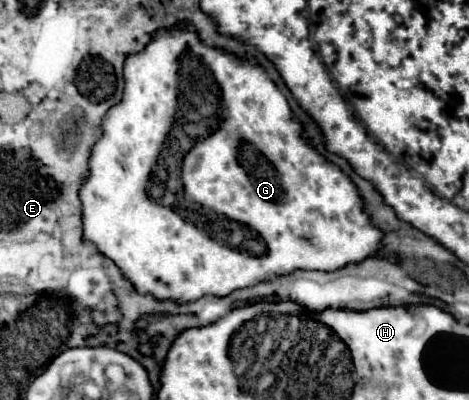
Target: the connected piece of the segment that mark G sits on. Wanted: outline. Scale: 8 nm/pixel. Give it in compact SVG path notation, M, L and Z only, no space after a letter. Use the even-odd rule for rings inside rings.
M179 22L171 28L159 28L139 52L127 56L123 64L123 98L111 106L101 120L103 136L93 144L89 156L89 176L79 188L81 200L81 228L83 240L91 242L105 258L113 260L121 274L133 284L135 292L149 294L155 300L175 300L187 304L203 296L229 296L235 290L251 288L259 282L269 282L275 276L287 276L295 270L323 270L335 272L347 264L359 264L369 256L375 256L383 244L383 230L377 228L371 216L365 212L363 198L359 196L353 180L343 174L335 164L321 156L309 138L303 136L303 124L295 120L285 94L267 76L263 66L255 58L239 58L237 54L221 48L207 46L199 40L197 32L187 22Z

